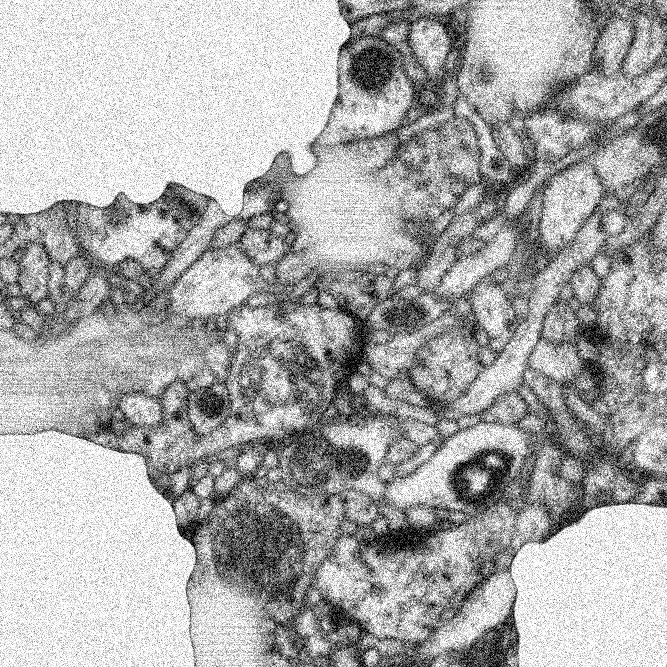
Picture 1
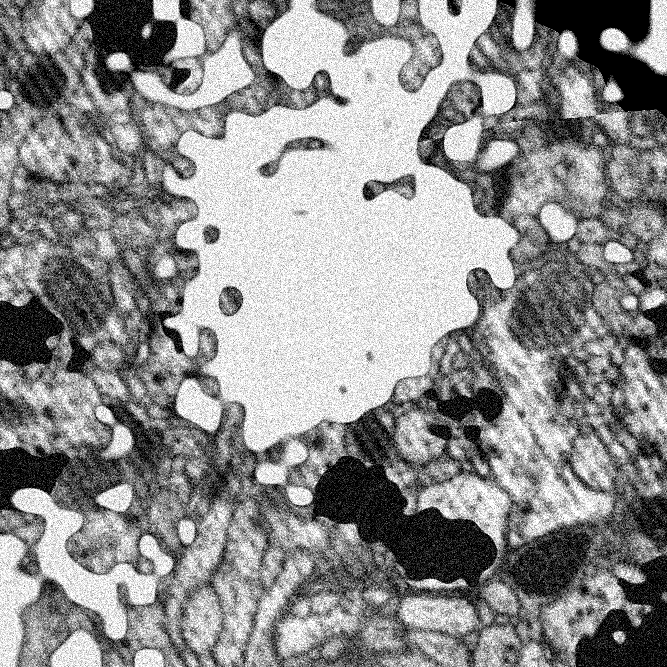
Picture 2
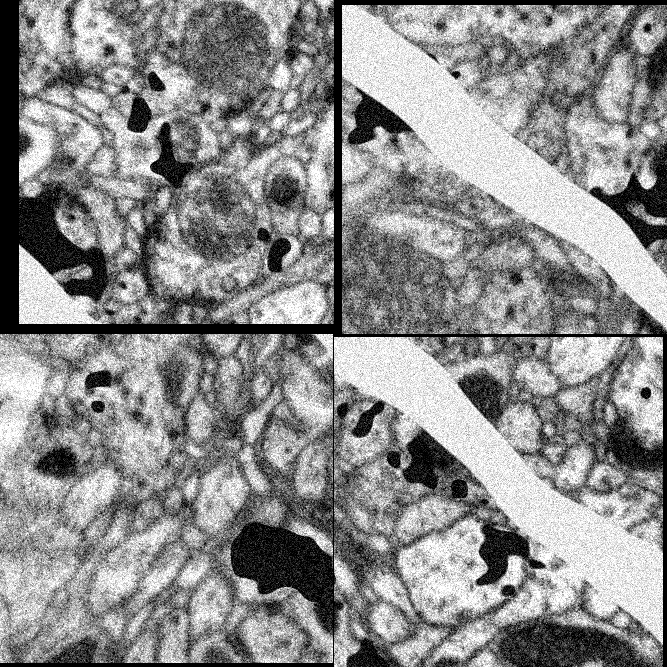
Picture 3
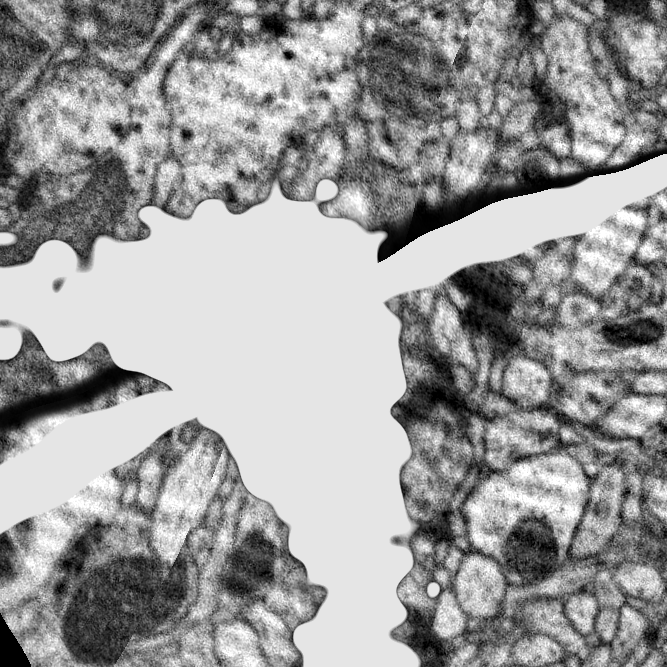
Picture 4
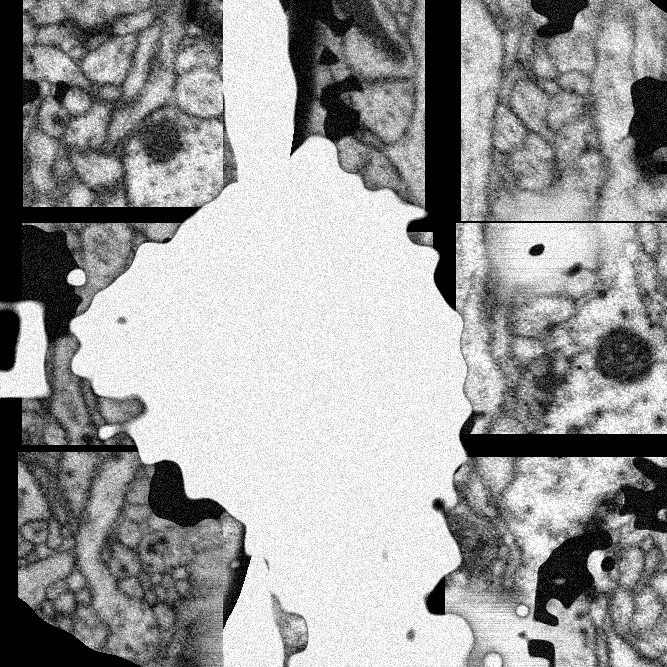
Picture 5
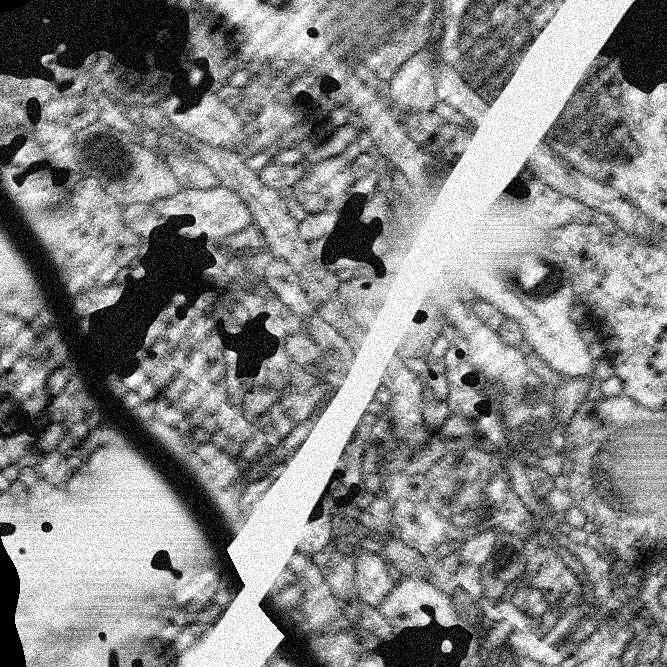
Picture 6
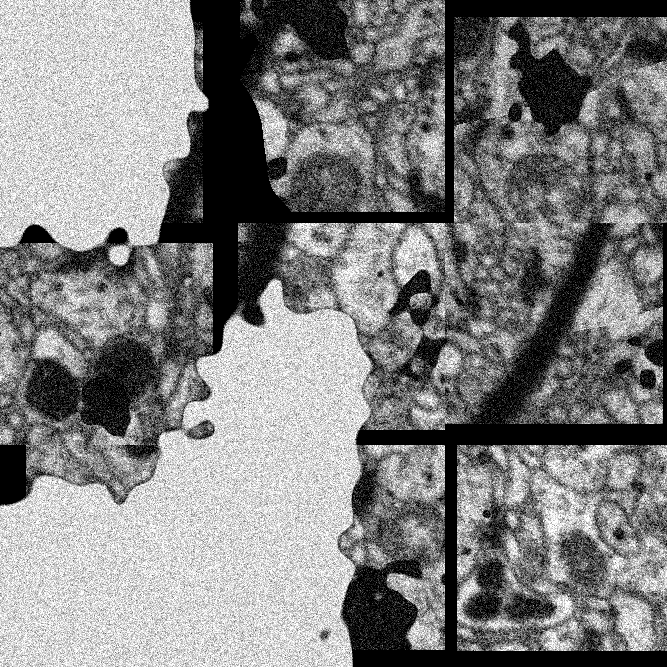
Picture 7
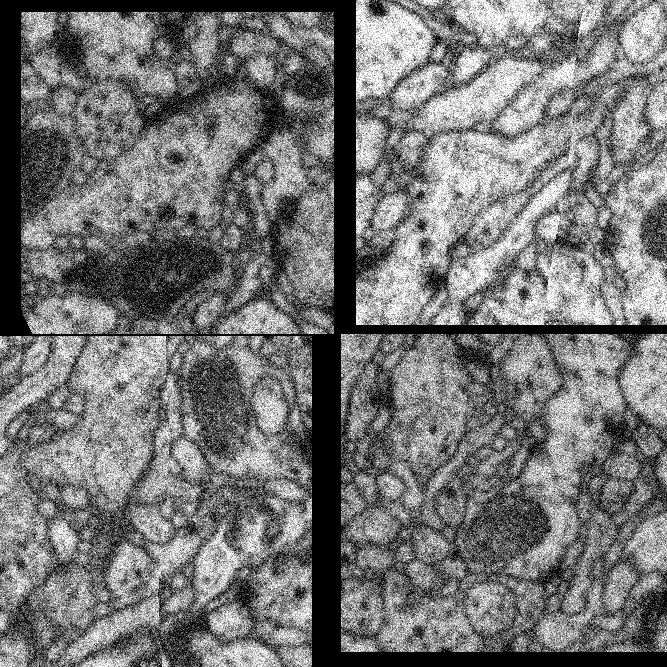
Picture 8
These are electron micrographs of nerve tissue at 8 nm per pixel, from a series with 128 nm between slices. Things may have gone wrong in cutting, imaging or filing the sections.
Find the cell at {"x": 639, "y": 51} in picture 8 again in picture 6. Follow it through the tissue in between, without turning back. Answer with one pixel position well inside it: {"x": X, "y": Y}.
{"x": 211, "y": 212}

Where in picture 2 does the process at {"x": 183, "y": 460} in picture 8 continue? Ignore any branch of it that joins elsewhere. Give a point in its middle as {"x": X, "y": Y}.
{"x": 101, "y": 243}

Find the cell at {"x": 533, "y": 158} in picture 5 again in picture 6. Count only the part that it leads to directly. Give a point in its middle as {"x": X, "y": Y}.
{"x": 322, "y": 188}

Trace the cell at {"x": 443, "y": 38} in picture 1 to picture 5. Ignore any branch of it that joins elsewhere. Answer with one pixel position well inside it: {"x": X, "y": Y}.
{"x": 203, "y": 92}

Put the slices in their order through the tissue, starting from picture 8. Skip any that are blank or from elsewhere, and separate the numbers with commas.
8, 2, 7, 3, 1, 6, 4, 5

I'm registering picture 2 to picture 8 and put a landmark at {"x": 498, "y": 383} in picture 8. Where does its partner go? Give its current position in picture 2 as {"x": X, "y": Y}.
{"x": 619, "y": 439}

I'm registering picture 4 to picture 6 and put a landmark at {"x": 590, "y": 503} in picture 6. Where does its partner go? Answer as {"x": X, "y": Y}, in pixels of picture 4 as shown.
{"x": 469, "y": 88}

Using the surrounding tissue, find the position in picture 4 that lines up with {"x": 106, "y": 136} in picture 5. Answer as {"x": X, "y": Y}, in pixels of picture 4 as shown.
{"x": 575, "y": 577}

